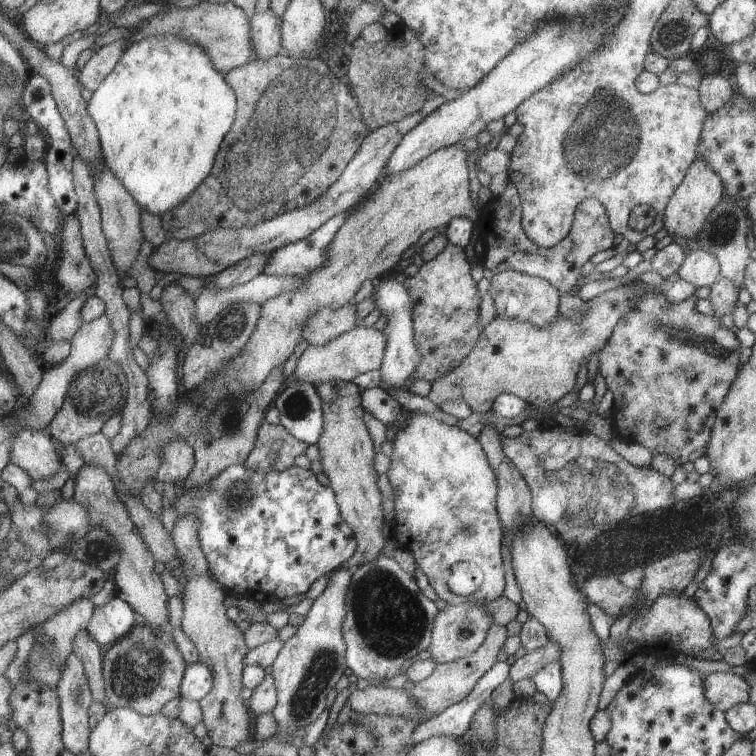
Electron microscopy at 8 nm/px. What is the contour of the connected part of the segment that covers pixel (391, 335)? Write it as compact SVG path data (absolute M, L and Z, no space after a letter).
M399 272L381 277L375 282L375 290L372 294L375 307L387 318L386 326L382 332L387 336L388 342L380 368L382 380L380 387L386 390L388 390L388 386L403 389L405 382L410 380L411 374L415 372L419 362L423 358L423 354L420 352L415 338L415 302L412 300L410 291L407 289L406 282L400 282L397 277L398 275Z

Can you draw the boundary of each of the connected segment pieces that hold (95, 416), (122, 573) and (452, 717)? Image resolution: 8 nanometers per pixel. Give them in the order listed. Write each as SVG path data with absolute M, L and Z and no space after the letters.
M110 358L104 359L91 369L84 369L75 378L70 392L63 402L63 408L59 410L59 413L44 431L50 438L62 444L64 448L69 444L76 444L83 438L98 434L109 418L122 412L125 408L130 389L127 375L120 363L112 362Z
M85 465L77 472L74 480L75 488L73 498L87 506L94 526L104 527L121 546L121 557L115 566L111 579L115 584L115 594L125 599L135 607L142 621L154 628L168 627L168 594L166 594L160 575L154 571L156 559L148 550L144 539L134 526L129 512L121 498L117 495L111 474L98 465Z
M506 661L494 665L463 701L420 723L414 732L414 745L438 735L464 737L471 728L474 713L489 700L494 689L508 678L509 666Z

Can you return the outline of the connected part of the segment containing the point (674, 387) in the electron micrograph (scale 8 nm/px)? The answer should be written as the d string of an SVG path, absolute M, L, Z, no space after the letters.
M640 278L626 284L639 290L635 309L620 319L611 334L610 341L599 355L599 371L607 382L607 390L614 395L615 410L610 414L614 421L615 435L628 443L638 443L653 455L671 456L680 466L693 462L704 455L710 440L710 430L715 424L718 409L722 406L730 384L735 382L738 372L740 343L732 329L722 326L714 314L700 314L695 295L676 304L669 295L653 293Z

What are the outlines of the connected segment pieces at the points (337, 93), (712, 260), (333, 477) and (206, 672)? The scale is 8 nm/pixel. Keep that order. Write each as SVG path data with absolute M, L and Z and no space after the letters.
M284 54L276 55L269 61L252 60L229 70L226 73L226 82L236 92L238 98L238 118L232 128L232 132L227 134L223 140L226 152L220 150L220 154L215 159L214 168L211 170L210 177L200 186L196 192L192 193L182 205L177 206L170 212L160 216L163 227L168 234L174 239L186 240L199 237L207 230L218 229L220 227L253 227L260 223L268 222L268 219L276 218L278 215L286 214L288 211L298 209L304 205L314 202L317 198L323 196L331 186L339 180L344 169L355 158L355 154L362 148L364 139L372 134L372 129L364 120L364 110L360 108L359 98L356 98L355 91L349 85L343 73L332 73L332 66L328 66L328 60L325 58L318 59L295 59Z
M700 249L692 251L692 254L684 259L677 274L680 279L689 282L696 288L710 286L716 279L720 278L721 266L711 252Z
M328 381L319 382L316 390L319 391L324 411L323 436L319 438L317 446L320 450L323 472L330 480L330 486L338 499L339 510L351 526L355 534L356 558L348 562L348 566L356 568L374 562L386 546L386 538L382 534L382 494L376 488L378 474L375 469L374 446L372 437L364 422L362 422L362 406L360 406L360 389L354 382Z
M192 662L184 673L179 696L184 699L199 702L214 688L214 672L204 663Z

